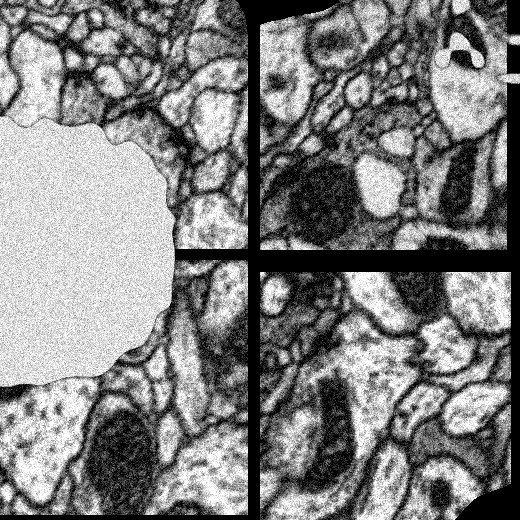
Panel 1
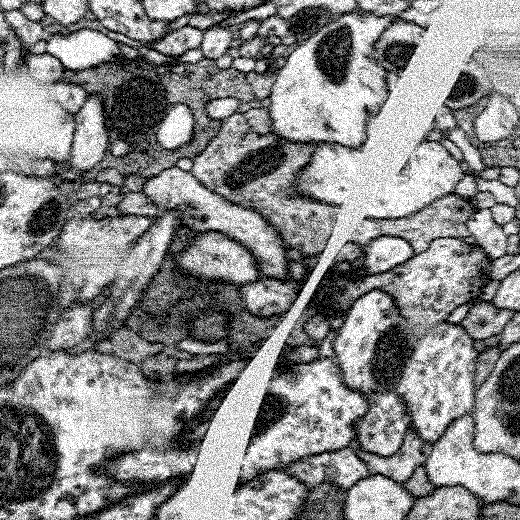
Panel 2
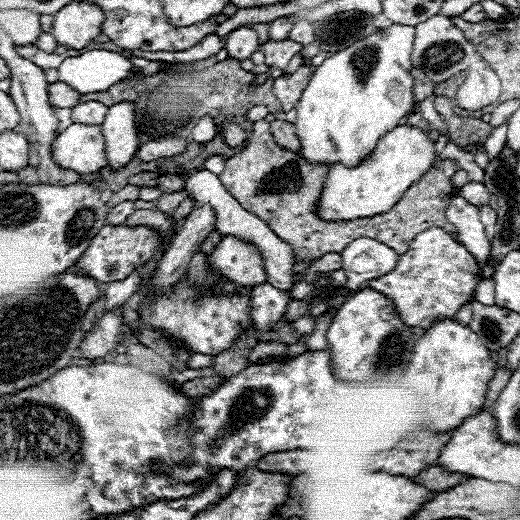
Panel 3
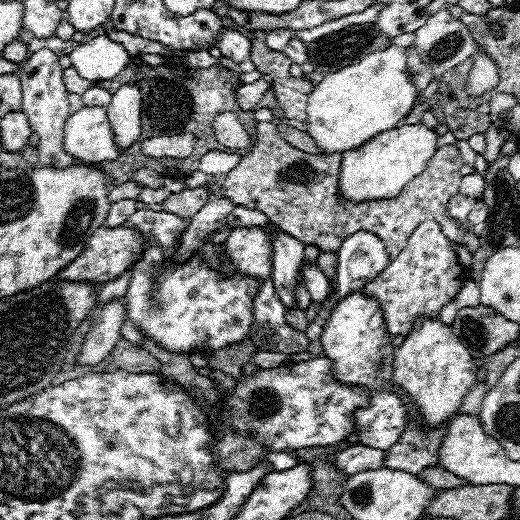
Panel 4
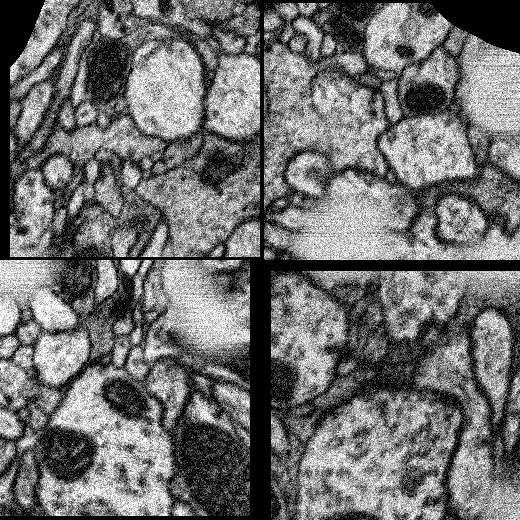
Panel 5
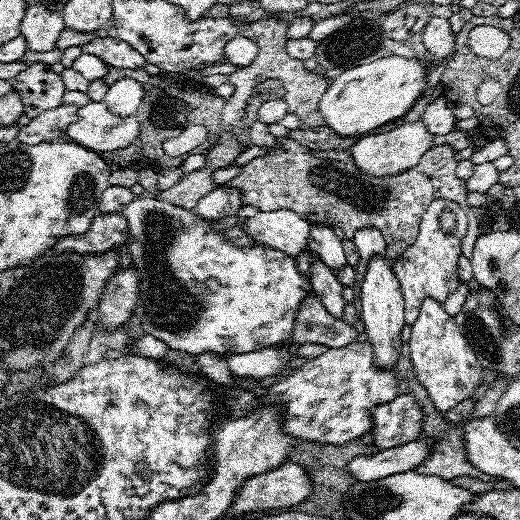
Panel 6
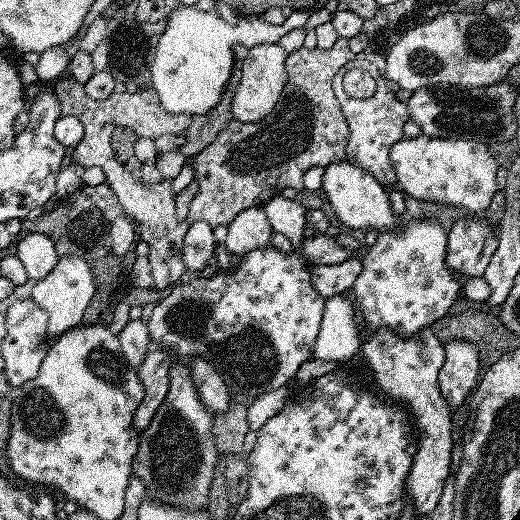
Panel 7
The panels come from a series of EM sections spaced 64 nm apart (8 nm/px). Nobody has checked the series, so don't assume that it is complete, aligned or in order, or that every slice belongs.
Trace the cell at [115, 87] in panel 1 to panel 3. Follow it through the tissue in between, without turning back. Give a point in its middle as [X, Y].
[465, 217]

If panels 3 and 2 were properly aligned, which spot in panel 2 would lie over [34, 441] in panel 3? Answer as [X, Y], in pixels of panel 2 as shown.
[13, 451]

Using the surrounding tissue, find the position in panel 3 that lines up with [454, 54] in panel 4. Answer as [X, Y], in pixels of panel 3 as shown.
[452, 62]

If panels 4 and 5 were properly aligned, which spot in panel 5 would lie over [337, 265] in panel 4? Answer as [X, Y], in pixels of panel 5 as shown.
[303, 193]

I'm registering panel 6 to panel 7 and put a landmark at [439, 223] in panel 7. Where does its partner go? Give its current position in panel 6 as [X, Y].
[407, 380]

